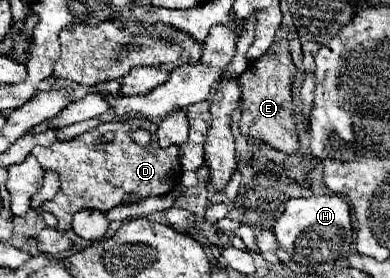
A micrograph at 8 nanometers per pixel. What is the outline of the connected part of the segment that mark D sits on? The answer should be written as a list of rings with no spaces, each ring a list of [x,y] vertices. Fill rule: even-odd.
[[[124,120],[124,122],[108,122],[100,124],[90,132],[84,132],[68,142],[54,142],[52,146],[34,146],[34,158],[42,168],[56,170],[60,174],[60,190],[54,200],[44,202],[42,210],[52,212],[58,220],[58,230],[66,232],[72,228],[72,216],[84,208],[106,212],[114,206],[122,204],[122,196],[126,192],[134,192],[134,196],[162,196],[172,192],[178,186],[182,176],[180,152],[178,146],[160,148],[156,142],[156,124],[150,120]],[[134,128],[146,128],[152,134],[152,142],[148,146],[140,146],[130,138]],[[104,132],[114,132],[114,140],[110,144],[98,146],[98,138]]]

